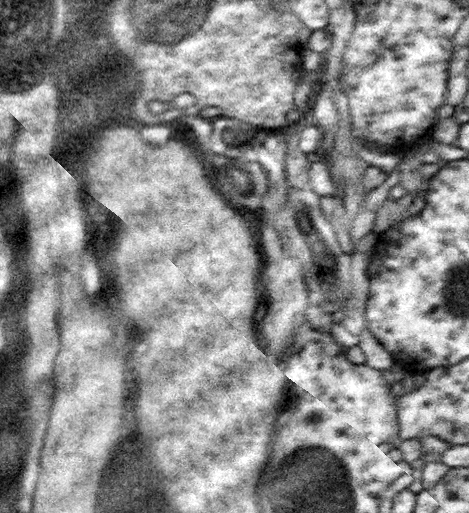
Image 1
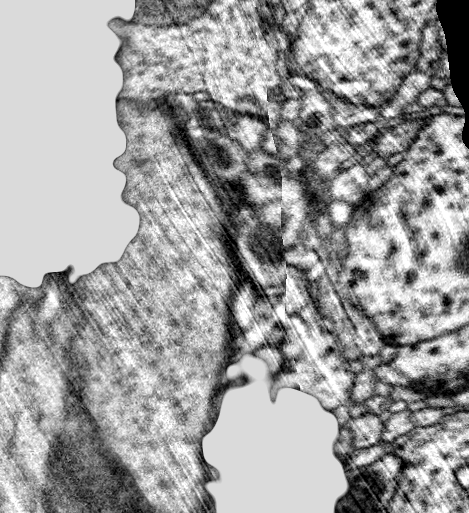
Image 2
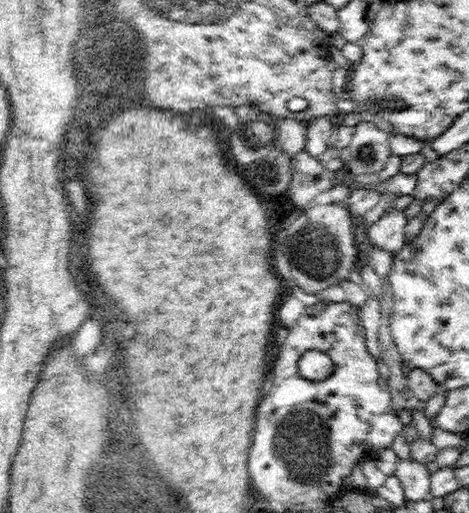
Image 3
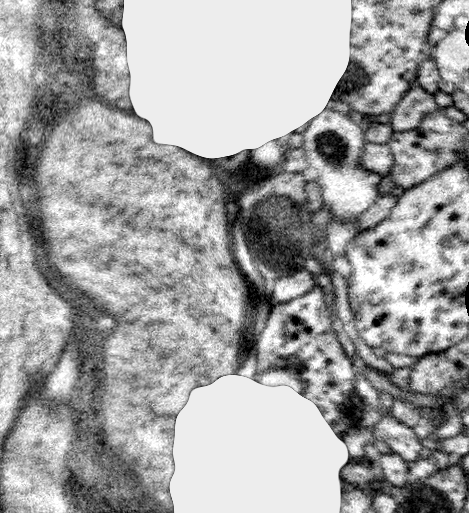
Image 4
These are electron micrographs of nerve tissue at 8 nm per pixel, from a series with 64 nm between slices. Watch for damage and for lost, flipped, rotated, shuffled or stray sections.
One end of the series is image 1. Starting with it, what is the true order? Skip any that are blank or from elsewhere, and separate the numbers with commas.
1, 2, 3, 4

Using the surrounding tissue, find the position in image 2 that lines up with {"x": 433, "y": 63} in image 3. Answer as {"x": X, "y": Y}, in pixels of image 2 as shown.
{"x": 367, "y": 30}

